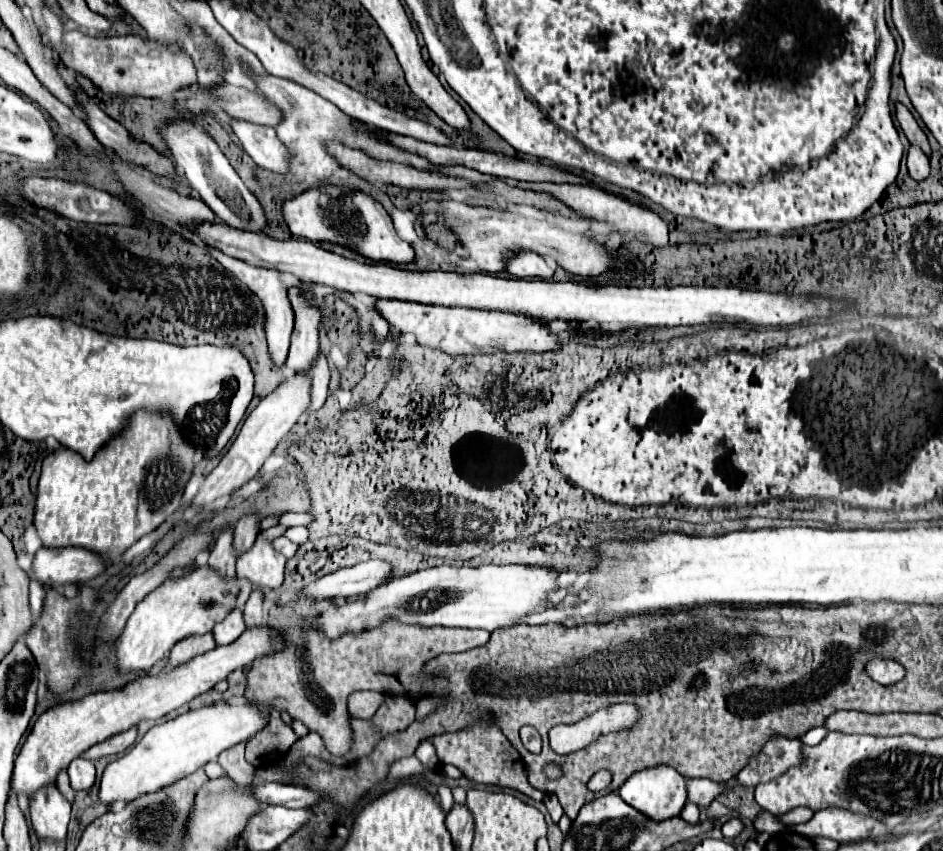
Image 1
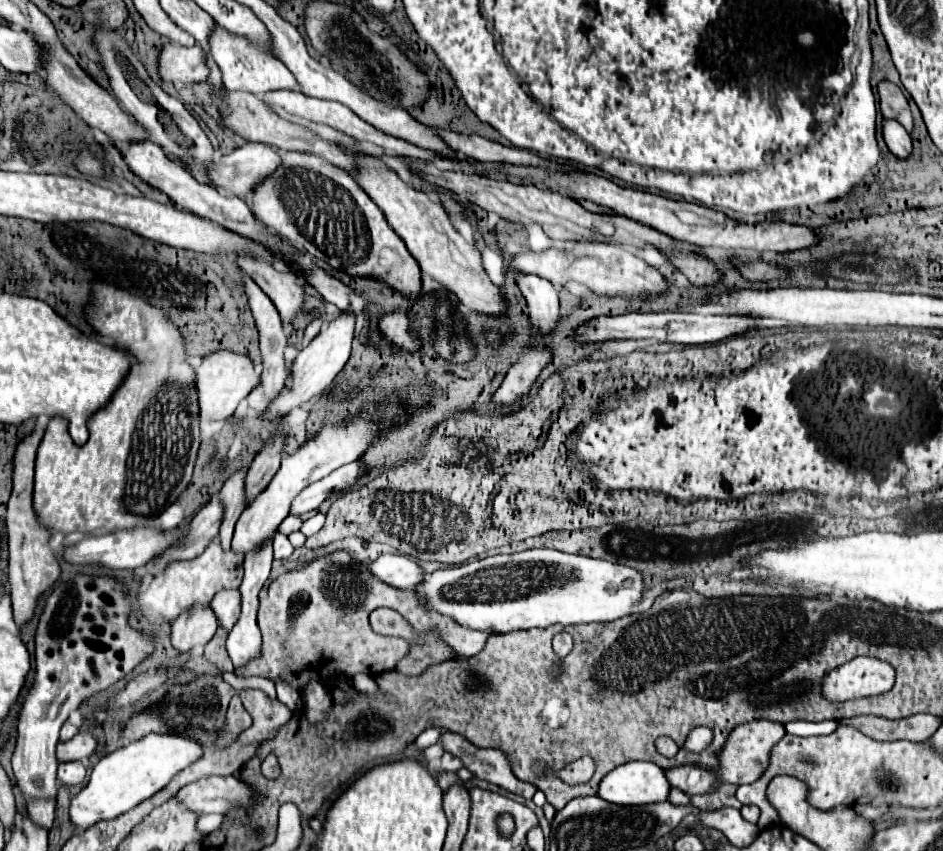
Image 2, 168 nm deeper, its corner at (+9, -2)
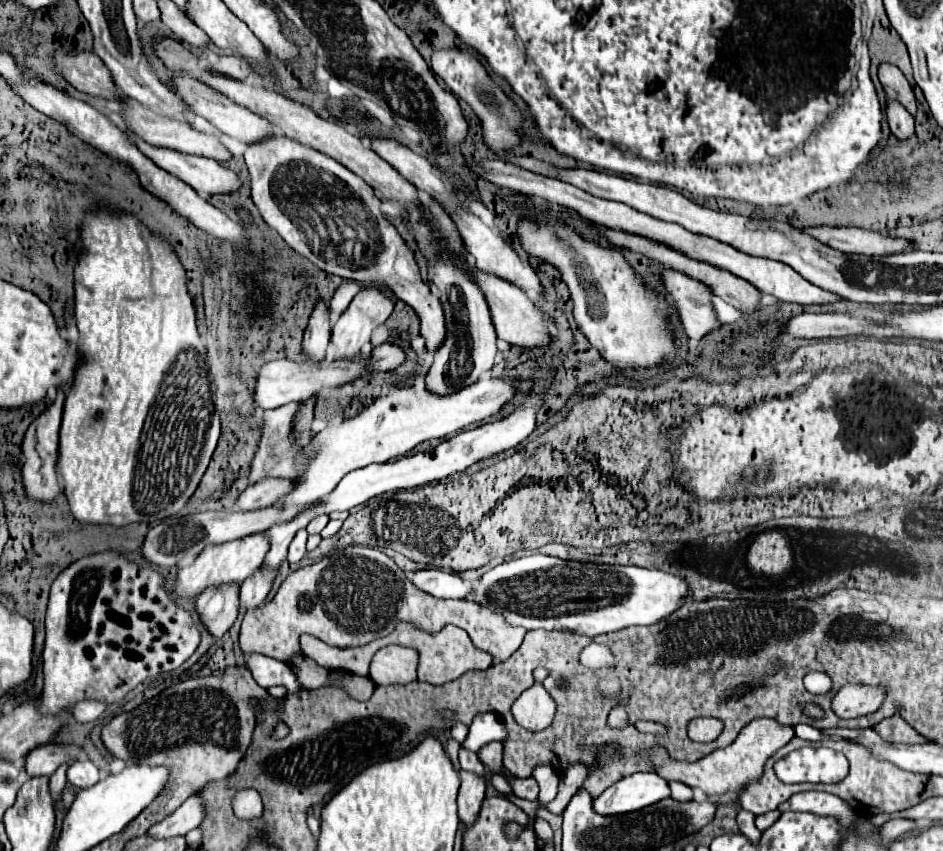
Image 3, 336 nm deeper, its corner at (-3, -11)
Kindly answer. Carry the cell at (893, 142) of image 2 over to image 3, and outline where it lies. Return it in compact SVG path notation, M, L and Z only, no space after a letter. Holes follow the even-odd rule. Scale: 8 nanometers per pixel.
M888 102L886 118L892 134L898 140L908 140L914 136L914 118L902 106L898 106L898 102Z

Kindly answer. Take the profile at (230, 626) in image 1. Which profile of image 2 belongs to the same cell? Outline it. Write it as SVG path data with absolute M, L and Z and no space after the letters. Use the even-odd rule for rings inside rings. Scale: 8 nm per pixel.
M224 589L222 593L214 595L214 601L210 605L218 617L218 623L226 629L232 629L240 615L240 591Z

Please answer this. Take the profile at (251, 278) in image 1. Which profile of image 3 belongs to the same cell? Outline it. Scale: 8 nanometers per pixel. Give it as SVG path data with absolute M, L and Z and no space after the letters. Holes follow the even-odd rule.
M284 404L276 410L268 410L262 414L260 442L258 442L258 450L256 450L252 466L250 466L250 476L248 476L250 484L262 482L266 478L294 478L294 474L298 474L298 470L302 470L300 466L294 466L294 458L302 450L302 446L294 446L290 442L290 428L292 428L292 418L294 418L296 408L298 408L298 404Z

